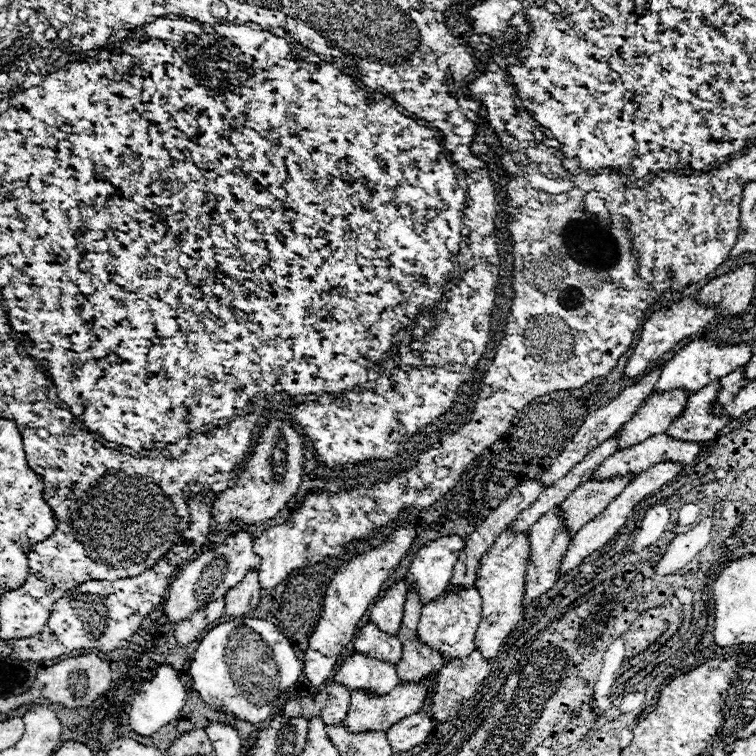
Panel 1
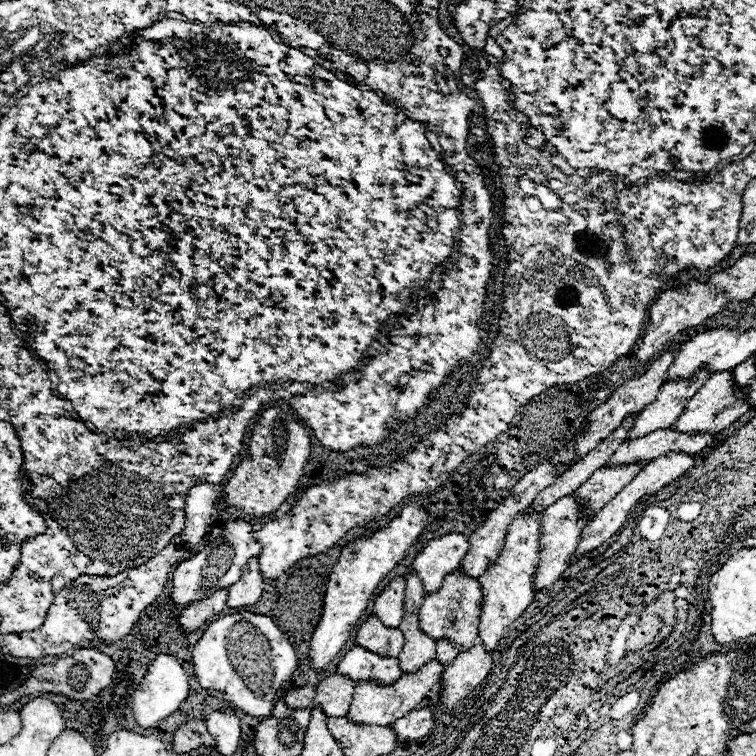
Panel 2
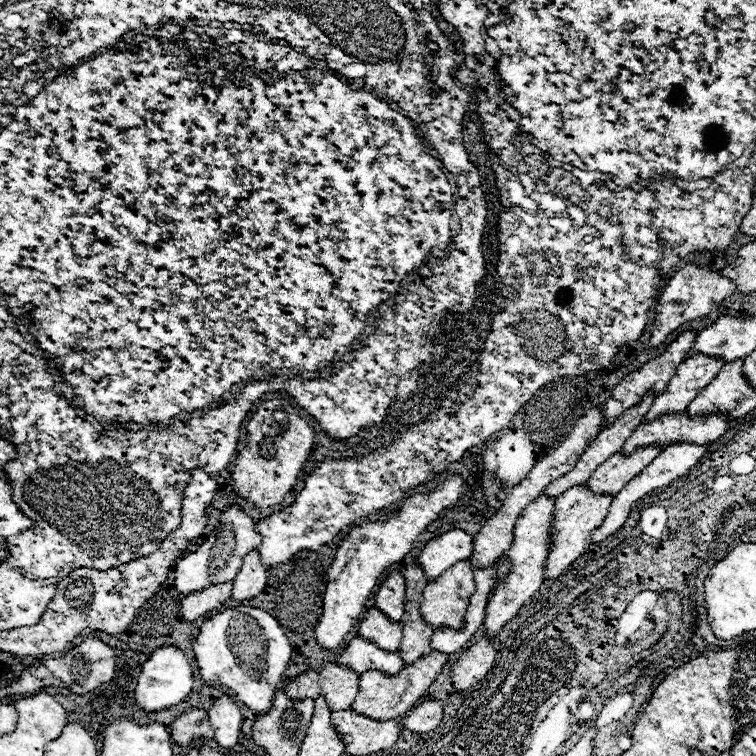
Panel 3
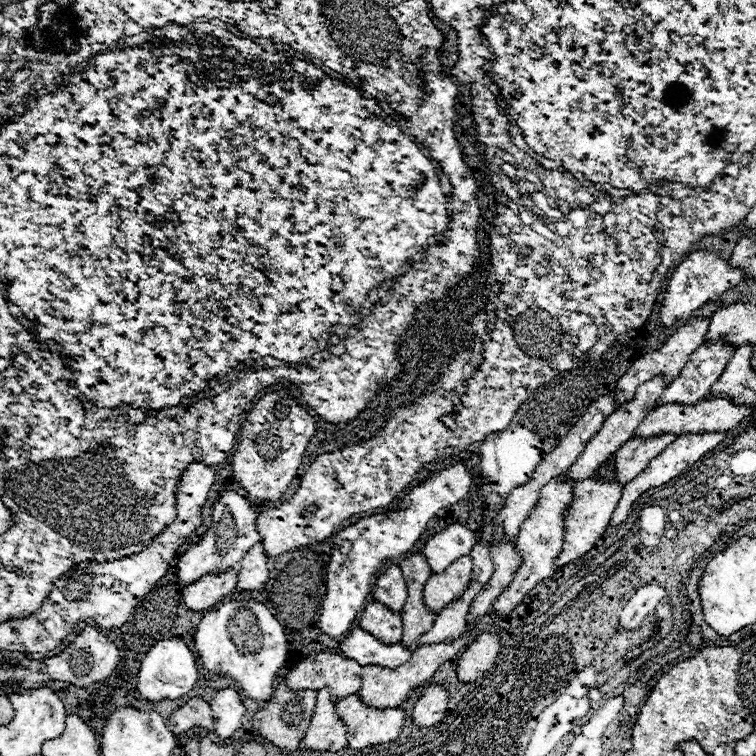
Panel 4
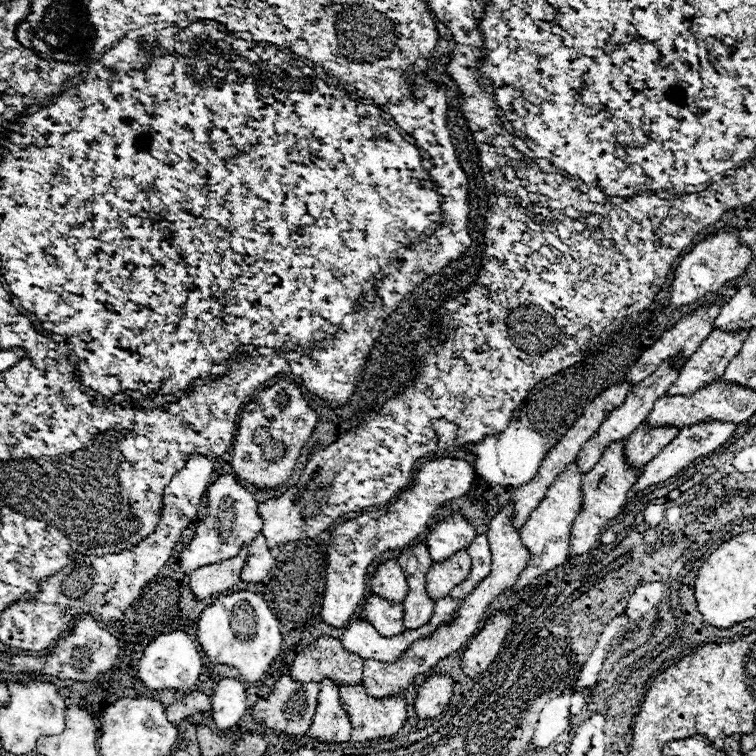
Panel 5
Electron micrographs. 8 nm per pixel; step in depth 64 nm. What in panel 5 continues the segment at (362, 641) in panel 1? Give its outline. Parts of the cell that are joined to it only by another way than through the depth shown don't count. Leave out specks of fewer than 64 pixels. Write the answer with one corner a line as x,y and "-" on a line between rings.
370,592
364,600
362,606
362,616
374,624
374,628
382,634
382,636
396,636
404,630
402,624
402,616
404,616
404,608
402,604
394,604
390,600
382,600
378,594

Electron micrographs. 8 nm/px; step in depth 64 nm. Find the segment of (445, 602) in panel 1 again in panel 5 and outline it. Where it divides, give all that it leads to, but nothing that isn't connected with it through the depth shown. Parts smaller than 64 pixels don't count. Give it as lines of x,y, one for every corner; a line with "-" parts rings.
466,550
456,552
450,556
450,560
444,560
444,564
432,564
428,574
426,590
430,592
432,600
438,600
446,596
454,584
460,584
470,574
470,556

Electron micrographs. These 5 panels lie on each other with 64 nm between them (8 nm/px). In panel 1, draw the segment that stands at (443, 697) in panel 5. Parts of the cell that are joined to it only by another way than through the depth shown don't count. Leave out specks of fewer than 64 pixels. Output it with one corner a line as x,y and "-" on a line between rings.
418,712
396,722
388,730
388,742
394,750
408,752
414,746
422,744
430,732
432,732
432,716
426,712

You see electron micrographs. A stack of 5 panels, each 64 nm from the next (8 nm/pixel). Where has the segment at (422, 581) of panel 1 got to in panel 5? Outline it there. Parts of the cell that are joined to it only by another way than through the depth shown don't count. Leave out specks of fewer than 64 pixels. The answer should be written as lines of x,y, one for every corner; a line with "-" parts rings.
456,512
436,522
430,528
430,534
426,538
432,562
442,562
450,558
454,552
466,550
474,540
474,536
476,536
476,530
466,522
464,516

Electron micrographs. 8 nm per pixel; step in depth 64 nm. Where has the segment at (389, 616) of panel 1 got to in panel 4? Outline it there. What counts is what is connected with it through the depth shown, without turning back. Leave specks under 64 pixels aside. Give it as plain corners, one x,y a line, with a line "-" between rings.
392,564
388,566
374,584
374,598
382,604
386,604
390,610
400,612
408,596
404,574
400,572
400,566

